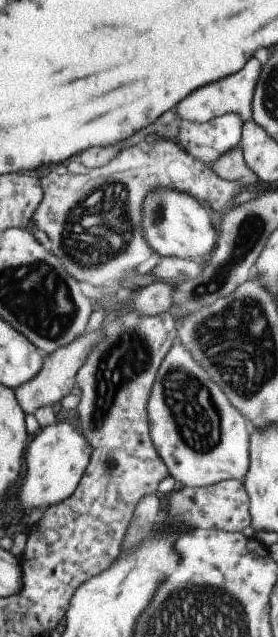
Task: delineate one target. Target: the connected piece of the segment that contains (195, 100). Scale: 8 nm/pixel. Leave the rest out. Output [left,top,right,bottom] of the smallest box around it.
[175,58,261,123]

